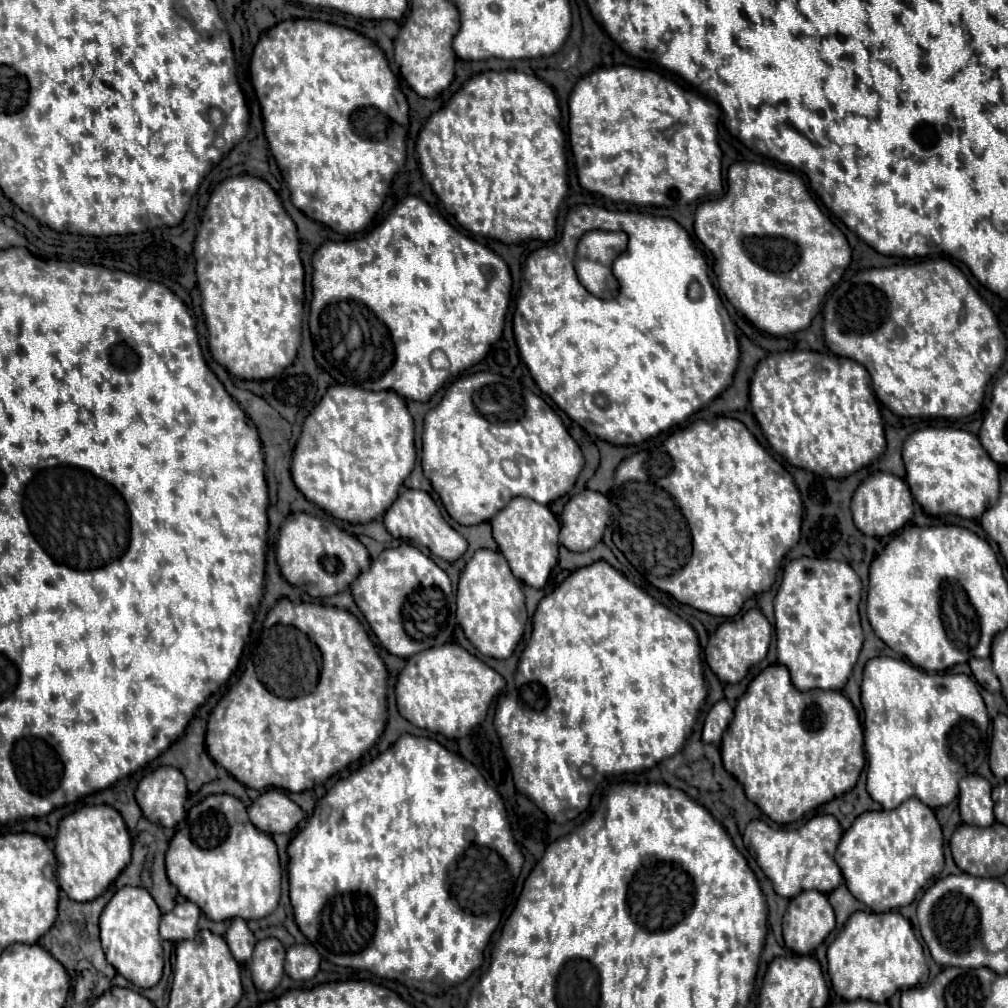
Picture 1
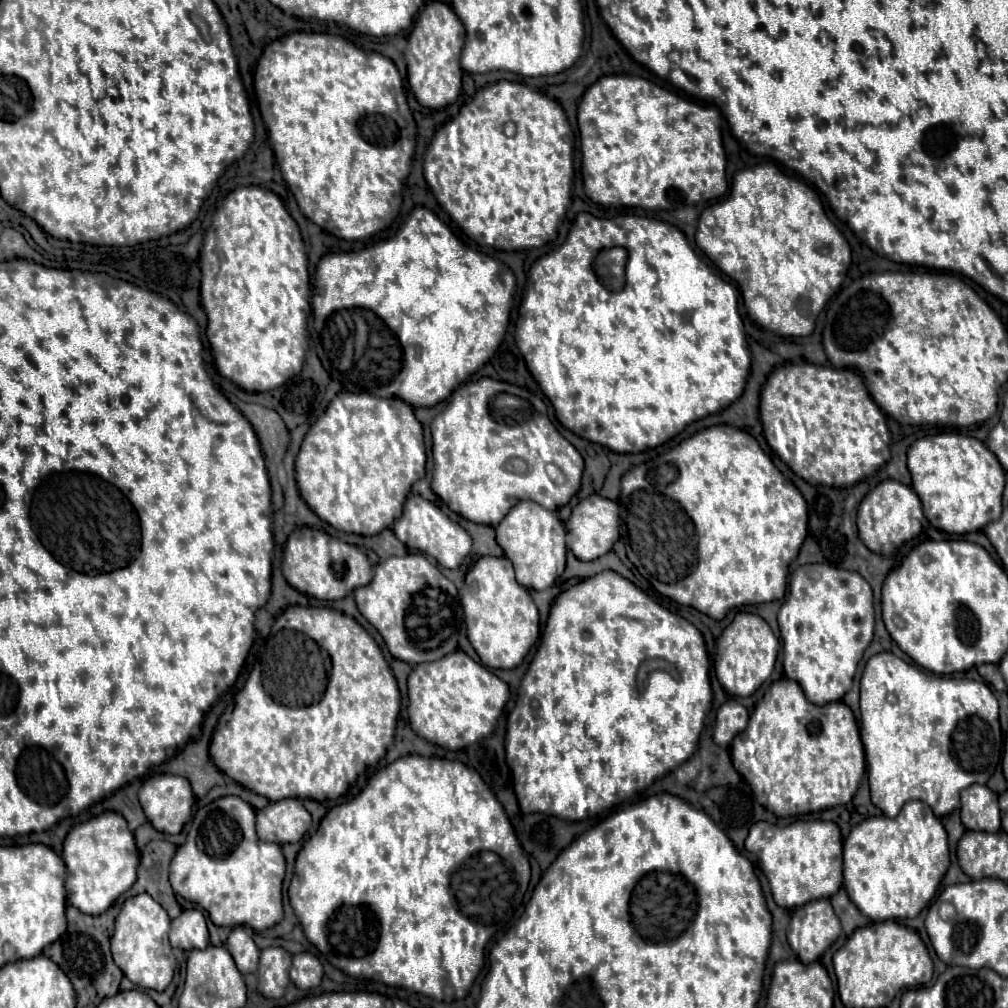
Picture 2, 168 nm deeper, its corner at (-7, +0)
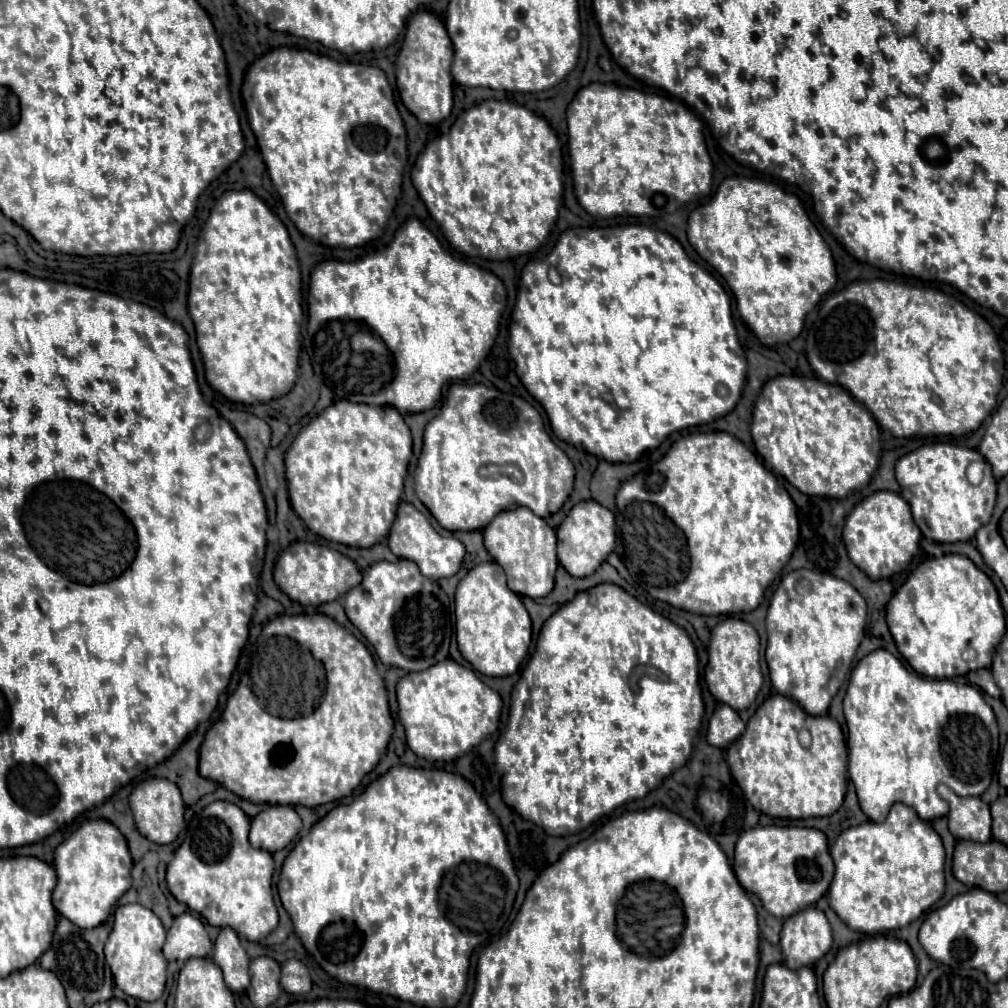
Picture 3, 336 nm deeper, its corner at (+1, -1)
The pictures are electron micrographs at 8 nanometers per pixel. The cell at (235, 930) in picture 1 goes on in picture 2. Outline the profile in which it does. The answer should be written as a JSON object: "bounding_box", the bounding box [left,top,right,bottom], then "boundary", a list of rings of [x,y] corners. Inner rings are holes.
{"bounding_box":[225,926,259,974],"boundary":[[[243,926],[233,928],[233,932],[229,934],[229,938],[225,942],[225,948],[233,956],[233,960],[235,960],[235,964],[237,964],[241,974],[257,972],[259,948],[255,946],[253,938],[247,934],[247,930]]]}

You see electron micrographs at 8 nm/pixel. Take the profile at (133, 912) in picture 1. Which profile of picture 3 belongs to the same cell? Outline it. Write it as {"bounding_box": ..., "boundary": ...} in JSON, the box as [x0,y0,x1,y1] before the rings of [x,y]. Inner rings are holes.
{"bounding_box":[105,903,167,1001],"boundary":[[[127,903],[117,907],[113,917],[113,929],[105,941],[105,961],[111,967],[115,985],[131,997],[143,1001],[157,1001],[163,995],[167,981],[167,959],[161,951],[163,943],[165,927],[151,909],[139,903]]]}

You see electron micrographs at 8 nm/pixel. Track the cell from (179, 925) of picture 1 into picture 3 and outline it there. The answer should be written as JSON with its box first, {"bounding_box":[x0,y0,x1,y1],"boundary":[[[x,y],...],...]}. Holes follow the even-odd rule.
{"bounding_box":[163,913,211,963],"boundary":[[[183,913],[173,919],[163,945],[163,955],[169,961],[183,963],[191,957],[207,957],[211,953],[211,939],[199,917]]]}

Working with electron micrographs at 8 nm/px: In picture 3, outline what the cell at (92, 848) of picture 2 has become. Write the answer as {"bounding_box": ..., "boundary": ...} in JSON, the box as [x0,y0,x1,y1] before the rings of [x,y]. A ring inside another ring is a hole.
{"bounding_box":[53,819,131,927],"boundary":[[[107,819],[83,823],[55,849],[53,867],[59,883],[53,891],[55,909],[79,927],[97,927],[107,921],[115,901],[131,887],[131,855],[121,831]]]}

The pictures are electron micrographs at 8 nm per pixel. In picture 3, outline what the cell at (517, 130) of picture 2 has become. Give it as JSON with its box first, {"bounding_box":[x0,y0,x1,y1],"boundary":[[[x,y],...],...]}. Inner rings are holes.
{"bounding_box":[411,99,563,261],"boundary":[[[487,99],[463,111],[453,123],[449,135],[437,137],[425,147],[425,155],[421,151],[411,179],[453,249],[465,255],[503,261],[533,253],[547,239],[563,195],[561,169],[563,157],[559,139],[541,115],[523,105],[515,105],[513,101]]]}

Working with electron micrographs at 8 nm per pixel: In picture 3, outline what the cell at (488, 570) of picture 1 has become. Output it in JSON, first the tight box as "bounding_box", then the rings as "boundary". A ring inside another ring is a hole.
{"bounding_box":[455,563,532,677],"boundary":[[[481,563],[459,581],[455,617],[459,651],[475,671],[487,677],[505,677],[519,669],[532,642],[531,619],[521,597],[505,585],[505,571],[499,563]]]}

